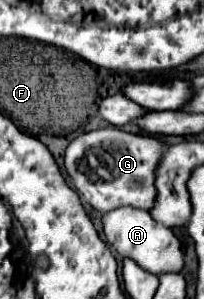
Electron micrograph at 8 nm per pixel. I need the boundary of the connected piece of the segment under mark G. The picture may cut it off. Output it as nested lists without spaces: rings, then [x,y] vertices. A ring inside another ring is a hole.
[[[106,127],[76,137],[66,149],[64,167],[72,177],[76,191],[84,195],[84,201],[102,215],[124,205],[150,211],[158,193],[154,185],[156,169],[164,151],[166,143],[152,135],[126,133],[118,127]]]

